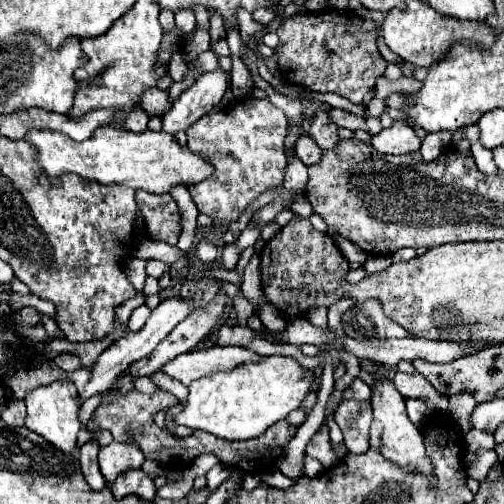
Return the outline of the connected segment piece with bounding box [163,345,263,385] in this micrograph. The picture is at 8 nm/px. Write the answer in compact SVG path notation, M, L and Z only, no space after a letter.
M209 347L197 349L171 359L163 371L173 379L179 379L183 385L201 379L213 371L231 371L243 363L255 363L263 357L247 347Z

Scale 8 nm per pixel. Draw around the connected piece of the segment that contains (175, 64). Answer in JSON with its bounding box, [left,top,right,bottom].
[169,51,187,81]

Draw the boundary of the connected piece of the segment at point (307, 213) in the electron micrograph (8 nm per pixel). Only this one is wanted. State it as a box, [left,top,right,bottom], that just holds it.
[291,195,313,219]

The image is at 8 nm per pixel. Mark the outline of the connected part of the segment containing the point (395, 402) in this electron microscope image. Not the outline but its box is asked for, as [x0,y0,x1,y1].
[369,379,437,487]

